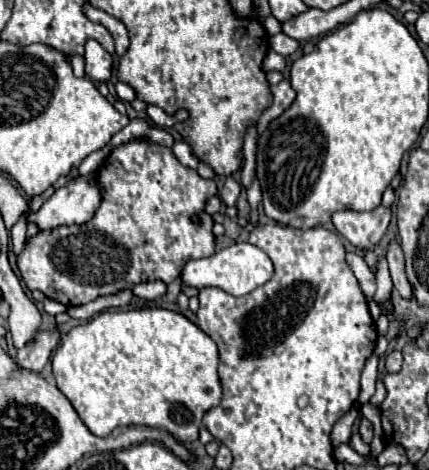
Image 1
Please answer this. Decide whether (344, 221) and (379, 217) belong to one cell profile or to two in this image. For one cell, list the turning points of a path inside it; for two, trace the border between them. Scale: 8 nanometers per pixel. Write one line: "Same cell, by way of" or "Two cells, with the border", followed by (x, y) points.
Same cell, by way of (362, 219)

